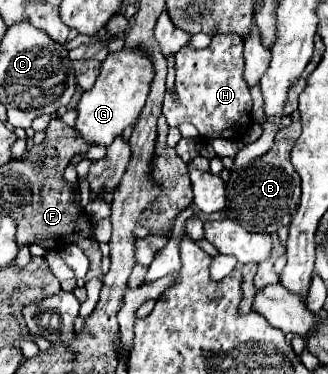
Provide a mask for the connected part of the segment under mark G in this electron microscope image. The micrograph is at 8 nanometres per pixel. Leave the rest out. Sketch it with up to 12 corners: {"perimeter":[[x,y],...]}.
{"perimeter":[[109,53],[77,105],[77,135],[109,147],[137,121],[153,65]]}

